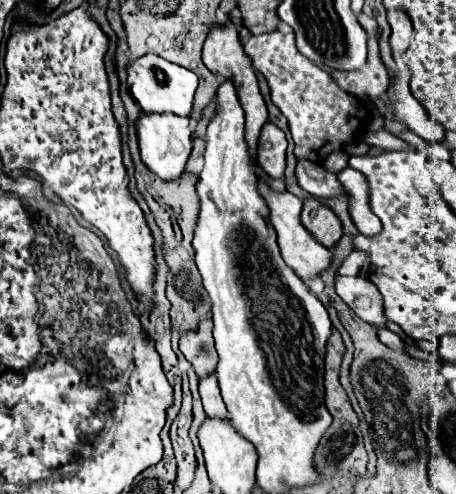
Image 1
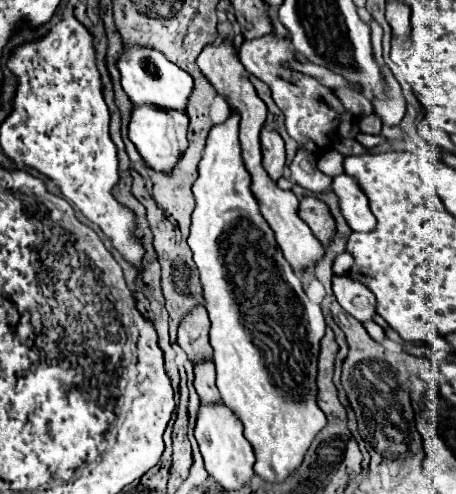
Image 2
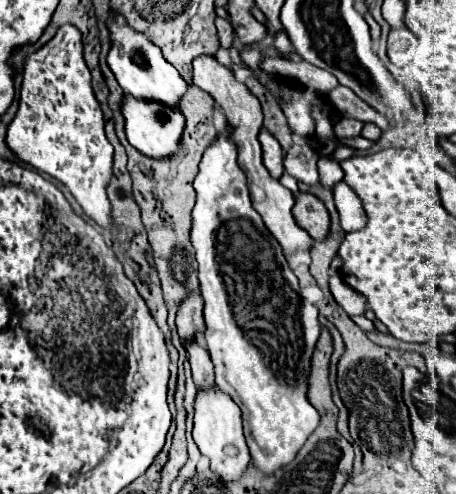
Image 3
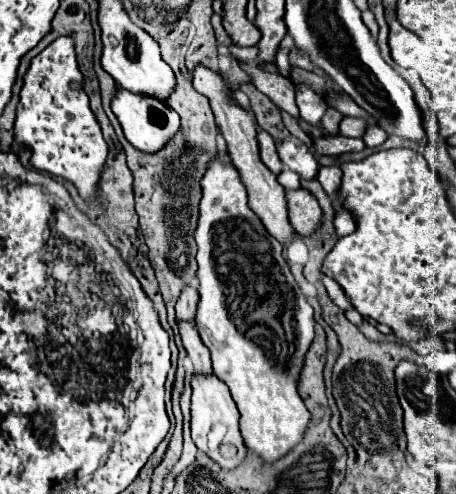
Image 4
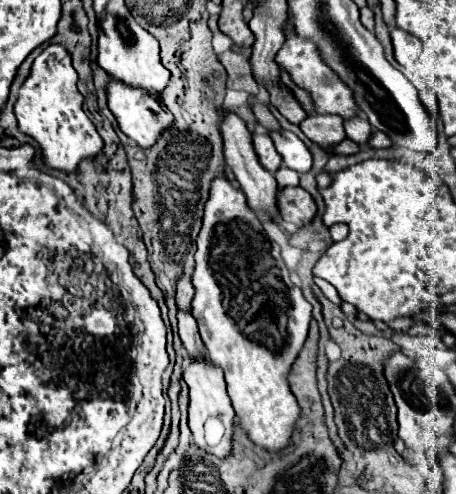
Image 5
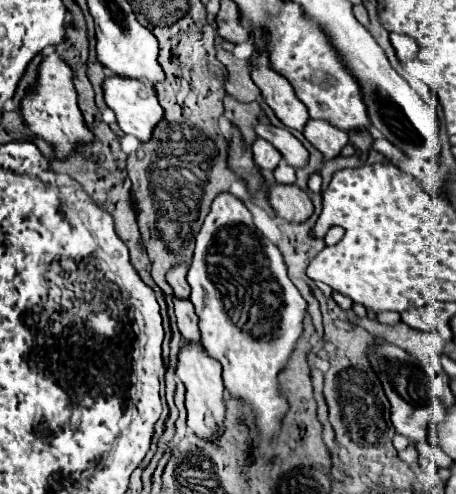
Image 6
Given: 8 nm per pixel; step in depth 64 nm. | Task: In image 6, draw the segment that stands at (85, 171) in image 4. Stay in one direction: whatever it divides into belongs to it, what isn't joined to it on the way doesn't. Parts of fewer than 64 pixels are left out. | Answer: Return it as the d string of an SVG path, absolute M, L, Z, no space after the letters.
M54 48L44 50L38 82L32 90L28 90L26 98L22 100L20 112L24 116L26 128L30 128L36 136L48 140L54 146L58 158L66 158L70 152L74 152L78 142L92 140L92 132L88 132L88 128L82 124L82 114L78 110L76 90L72 84L72 70Z

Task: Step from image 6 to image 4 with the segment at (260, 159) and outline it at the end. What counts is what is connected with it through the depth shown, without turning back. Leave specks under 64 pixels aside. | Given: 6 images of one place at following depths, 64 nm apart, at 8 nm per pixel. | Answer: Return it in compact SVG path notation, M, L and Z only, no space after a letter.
M264 130L258 132L258 146L260 146L260 158L268 166L268 170L272 174L280 174L282 162L280 162L280 156L276 152L276 144L268 132L264 132Z

